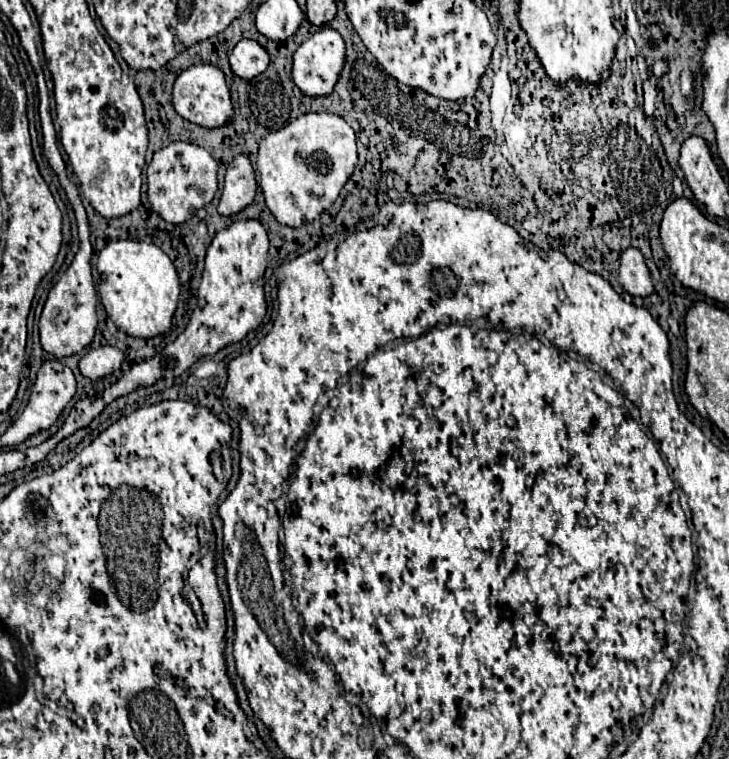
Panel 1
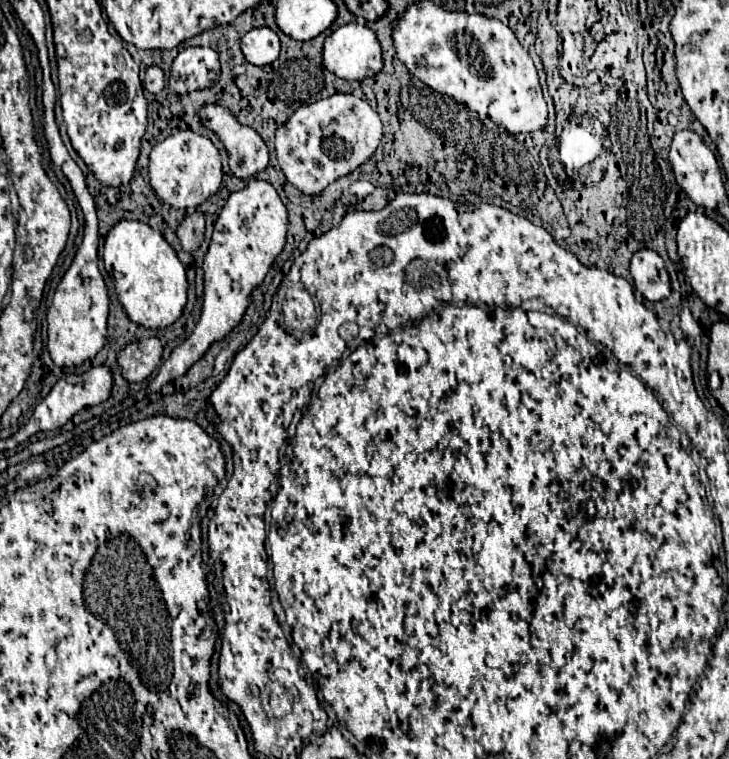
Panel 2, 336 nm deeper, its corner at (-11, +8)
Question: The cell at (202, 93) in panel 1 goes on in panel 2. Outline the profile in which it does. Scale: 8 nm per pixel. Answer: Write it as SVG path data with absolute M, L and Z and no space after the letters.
M210 47L182 49L170 69L170 89L178 95L210 87L220 73L218 53Z

